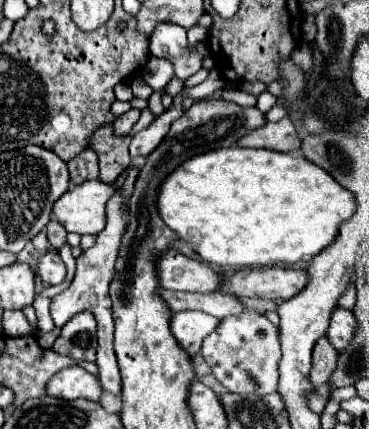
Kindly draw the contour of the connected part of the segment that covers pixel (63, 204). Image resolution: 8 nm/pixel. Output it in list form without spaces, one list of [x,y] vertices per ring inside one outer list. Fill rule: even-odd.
[[[87,180],[79,186],[71,186],[53,206],[53,220],[57,220],[67,232],[99,234],[105,226],[105,204],[115,194],[111,184],[101,180]]]

